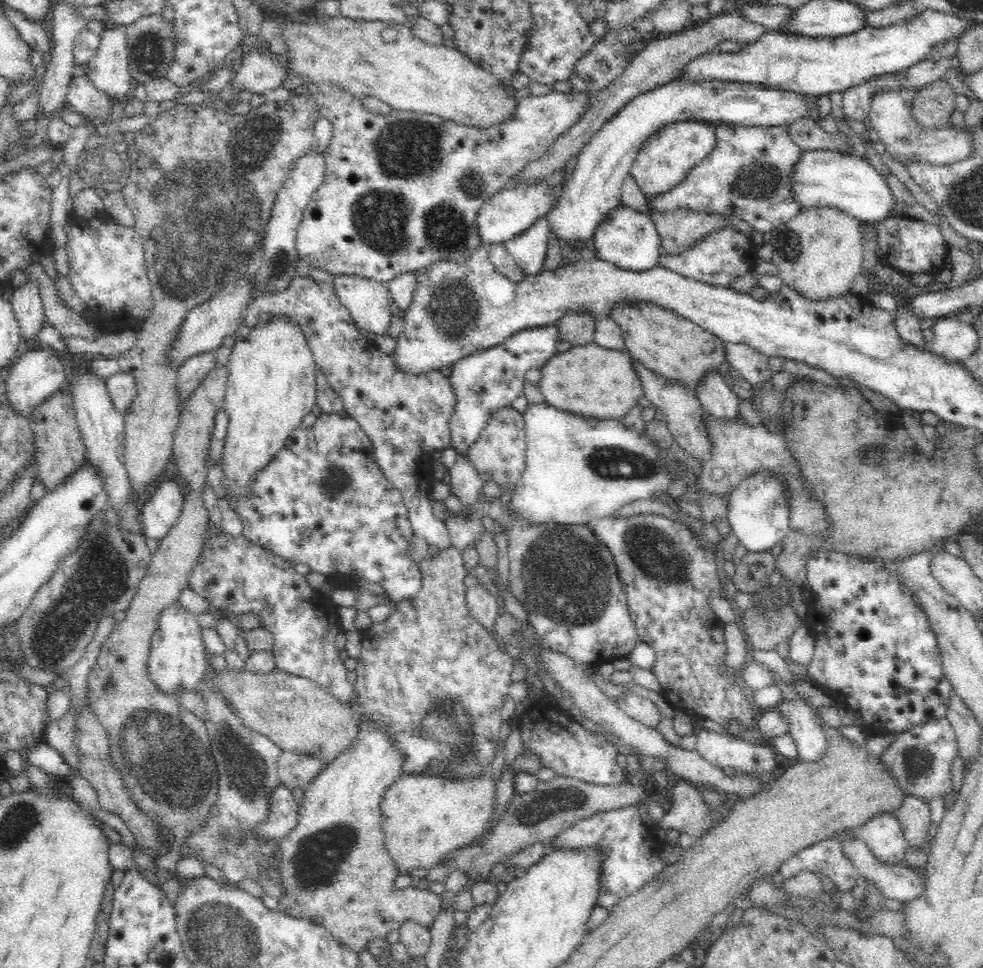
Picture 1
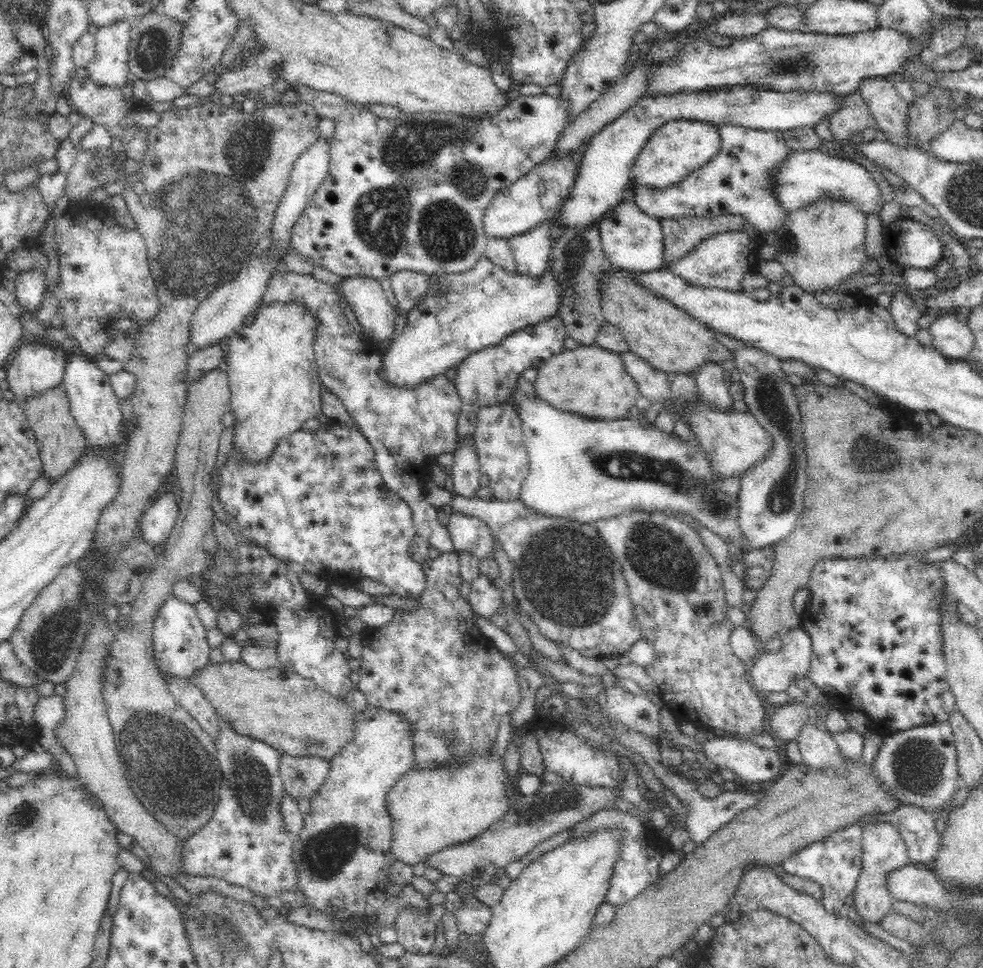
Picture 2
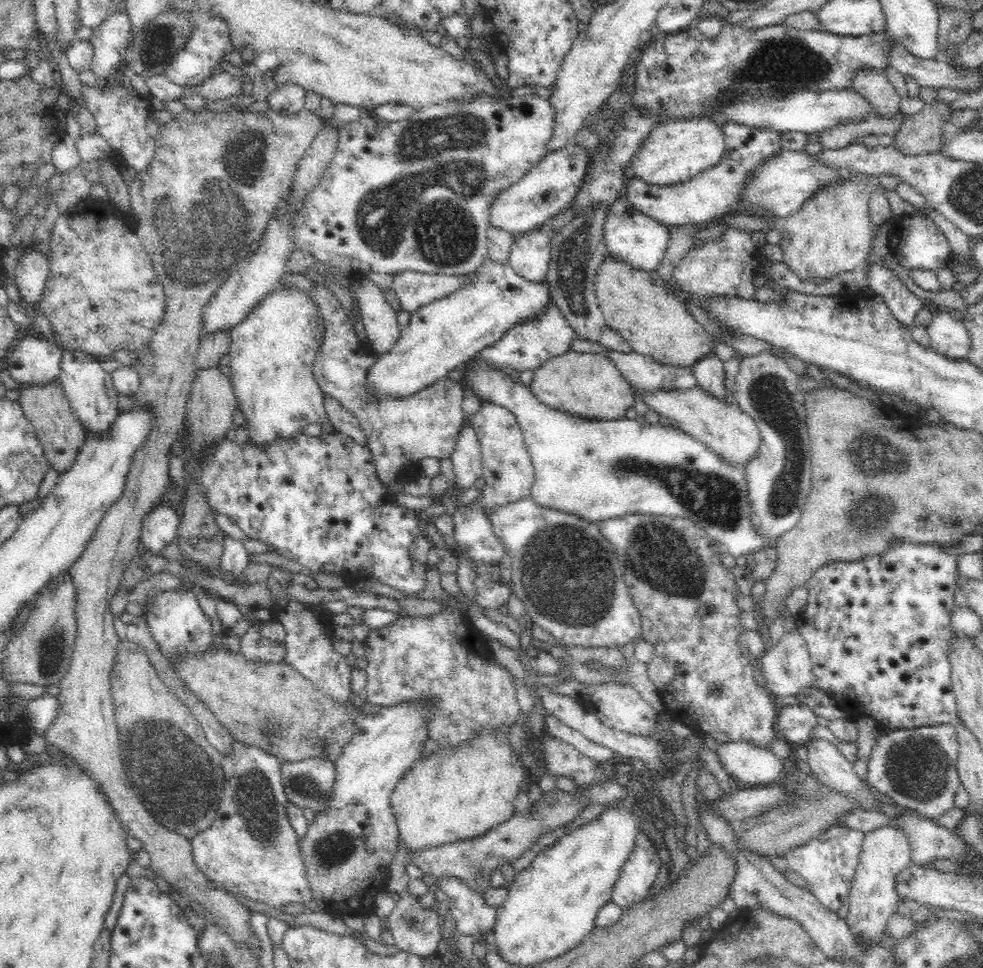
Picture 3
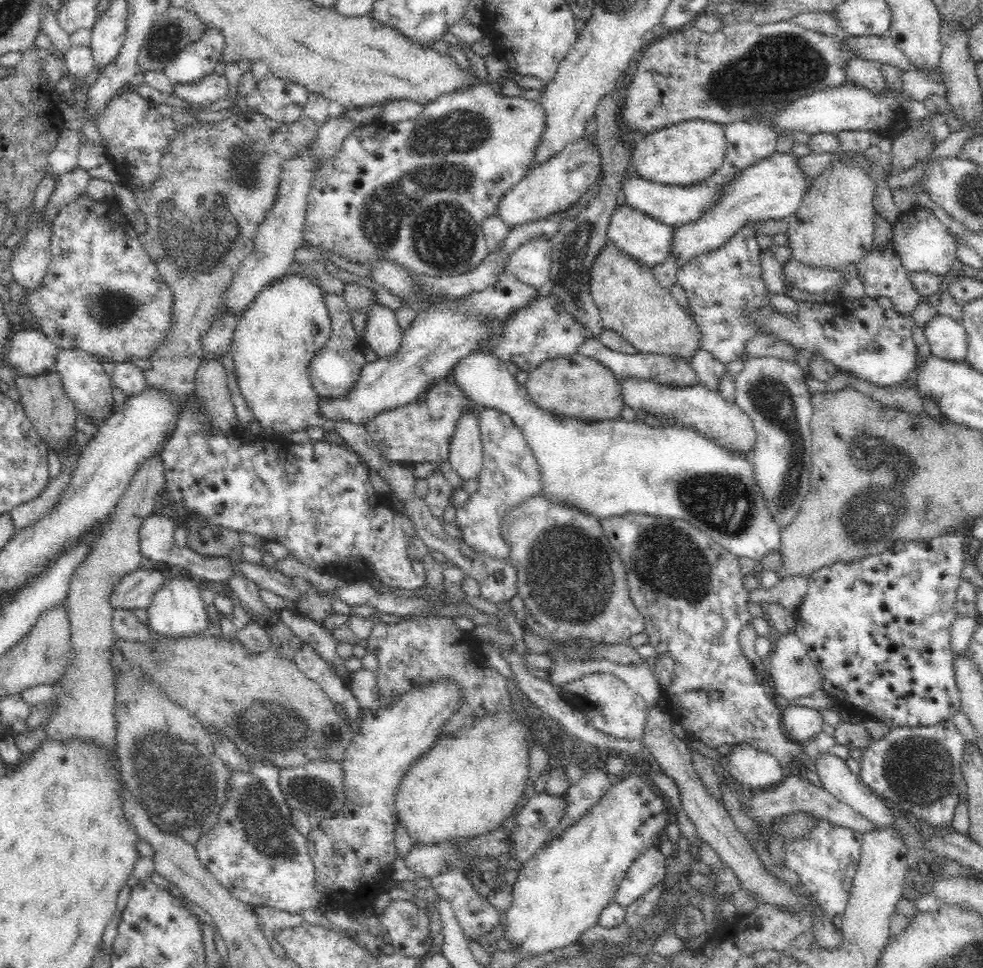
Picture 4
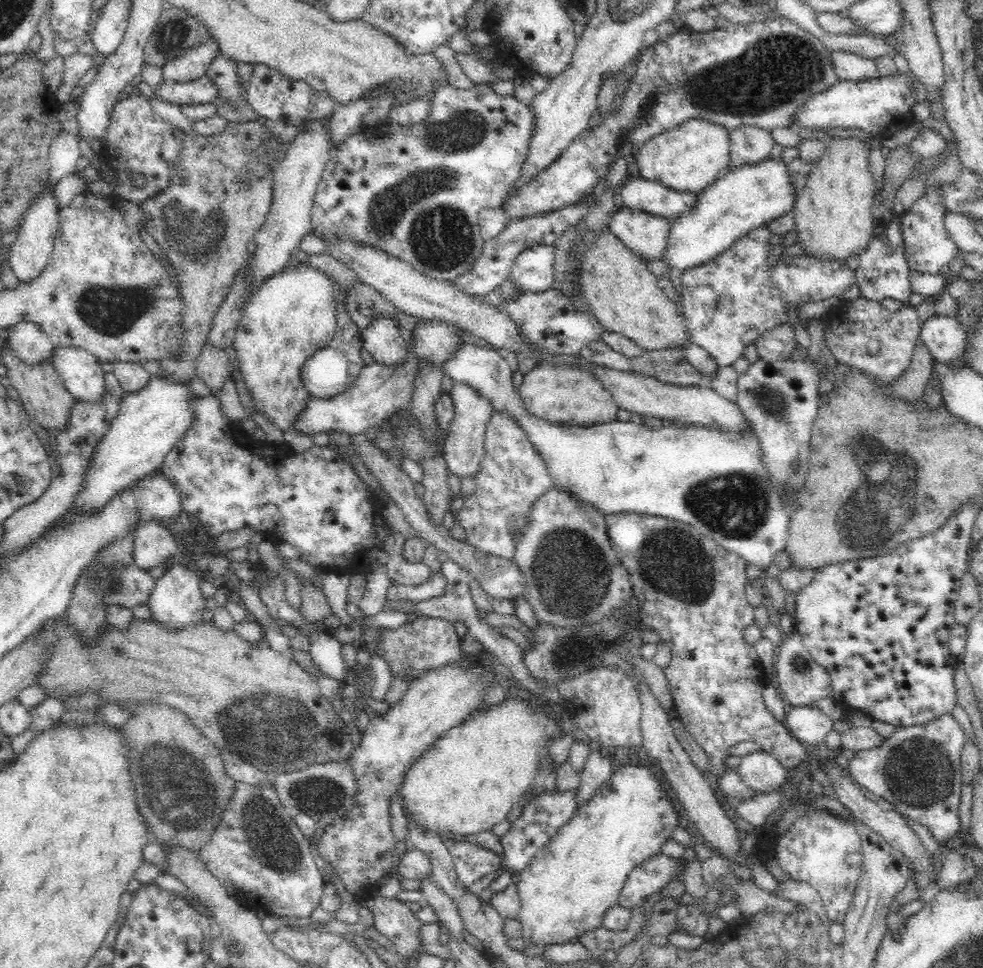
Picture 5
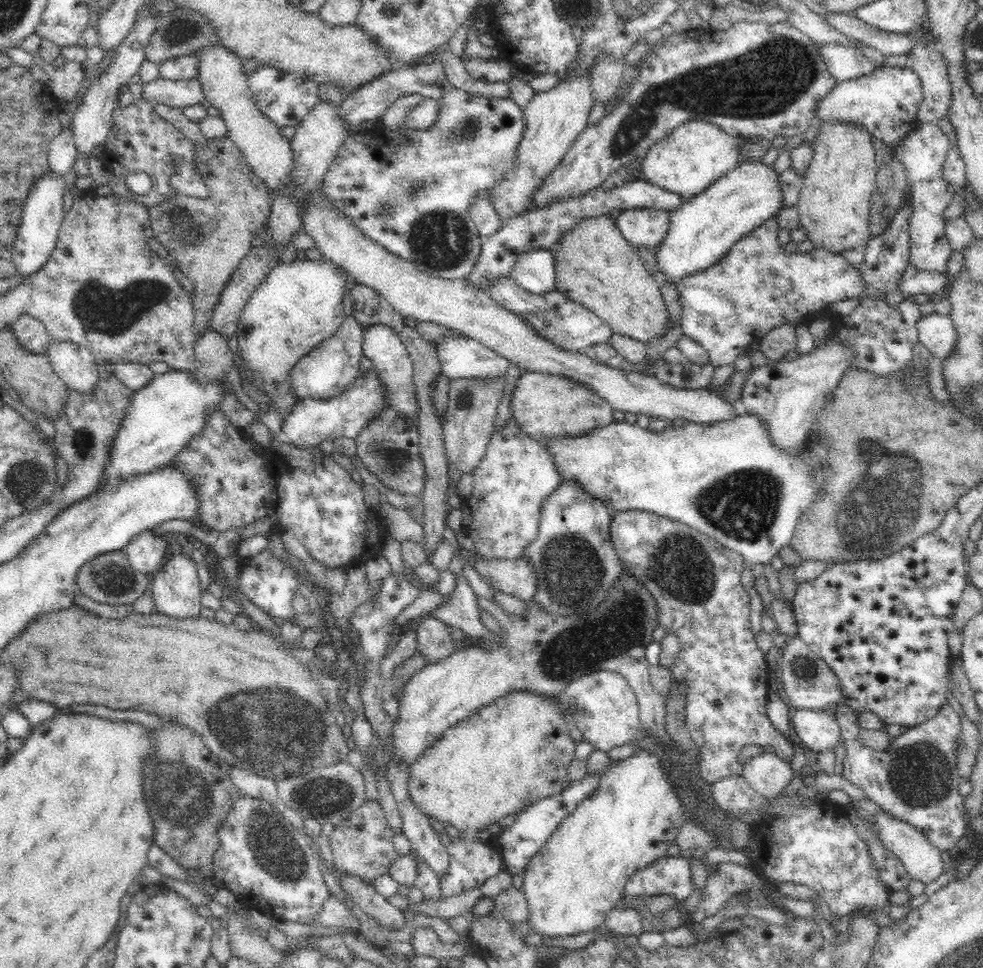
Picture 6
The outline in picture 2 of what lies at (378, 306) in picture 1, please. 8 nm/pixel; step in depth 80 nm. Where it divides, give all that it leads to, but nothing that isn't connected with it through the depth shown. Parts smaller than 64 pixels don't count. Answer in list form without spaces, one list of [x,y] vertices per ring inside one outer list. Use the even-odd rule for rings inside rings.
[[[363,276],[343,277],[340,283],[336,284],[336,287],[340,290],[344,302],[354,310],[364,332],[376,340],[377,344],[390,344],[390,340],[393,340],[398,333],[395,320],[398,311],[388,303],[380,282],[377,279]]]

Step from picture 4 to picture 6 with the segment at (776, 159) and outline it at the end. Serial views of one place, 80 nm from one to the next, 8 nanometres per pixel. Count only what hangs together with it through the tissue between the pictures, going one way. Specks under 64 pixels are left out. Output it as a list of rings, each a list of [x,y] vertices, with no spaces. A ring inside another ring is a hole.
[[[744,162],[718,178],[702,193],[669,214],[670,224],[664,242],[656,250],[660,281],[678,282],[680,278],[716,264],[730,247],[787,207],[780,172],[764,162]]]

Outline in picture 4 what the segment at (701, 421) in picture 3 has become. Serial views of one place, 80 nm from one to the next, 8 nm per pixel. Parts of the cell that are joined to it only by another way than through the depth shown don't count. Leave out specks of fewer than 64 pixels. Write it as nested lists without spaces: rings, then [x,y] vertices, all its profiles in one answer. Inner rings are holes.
[[[621,380],[624,401],[635,411],[644,410],[660,420],[673,416],[678,424],[691,428],[716,446],[733,454],[750,458],[756,444],[756,429],[750,417],[735,404],[730,404],[720,394],[700,384],[688,387],[672,387],[643,380]]]

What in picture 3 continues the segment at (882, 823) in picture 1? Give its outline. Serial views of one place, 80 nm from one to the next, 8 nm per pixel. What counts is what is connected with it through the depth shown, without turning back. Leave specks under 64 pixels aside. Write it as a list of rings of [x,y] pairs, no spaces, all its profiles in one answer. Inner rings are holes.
[[[881,826],[864,833],[862,852],[849,894],[848,914],[846,920],[856,936],[866,939],[868,943],[882,942],[885,926],[890,915],[896,912],[900,902],[894,891],[894,877],[910,864],[910,847],[906,835],[891,826]]]

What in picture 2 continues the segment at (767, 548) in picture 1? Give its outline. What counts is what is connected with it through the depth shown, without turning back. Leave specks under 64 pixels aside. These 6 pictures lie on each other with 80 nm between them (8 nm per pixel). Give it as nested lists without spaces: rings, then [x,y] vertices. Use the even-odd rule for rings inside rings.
[[[750,345],[732,350],[731,359],[744,386],[744,402],[748,411],[775,438],[772,454],[752,466],[739,480],[736,495],[736,524],[745,549],[760,550],[786,538],[803,512],[806,488],[805,454],[801,447],[801,416],[793,385],[786,378],[782,361]]]

